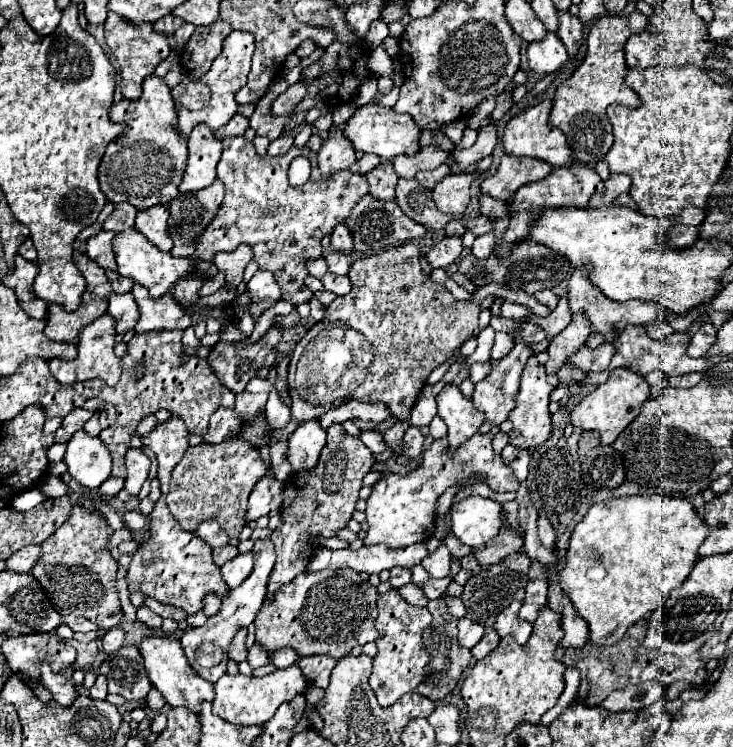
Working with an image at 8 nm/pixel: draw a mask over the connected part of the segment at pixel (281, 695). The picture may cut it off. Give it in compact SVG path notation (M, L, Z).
M288 666L284 670L276 670L272 674L266 674L262 678L254 678L254 676L244 676L244 674L224 674L216 684L216 696L212 700L212 712L224 720L230 722L238 722L238 724L264 724L266 720L270 720L274 716L274 712L278 710L278 706L282 702L290 702L298 692L304 692L306 688L306 678L302 676L298 666Z

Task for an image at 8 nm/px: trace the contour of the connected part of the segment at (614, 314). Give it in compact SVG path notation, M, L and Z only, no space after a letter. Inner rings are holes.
M574 270L568 282L568 306L572 314L582 312L586 316L586 320L590 322L590 330L594 334L602 334L606 342L614 342L618 338L618 334L626 328L626 326L650 326L652 322L662 320L662 308L654 302L646 302L646 300L628 300L628 302L614 302L608 300L606 296L602 296L602 292L598 292L598 288L594 288L594 284L590 284L590 280L586 280L586 276L582 276L582 272Z

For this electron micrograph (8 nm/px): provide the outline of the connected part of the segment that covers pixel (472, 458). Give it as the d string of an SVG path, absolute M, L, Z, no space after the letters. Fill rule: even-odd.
M474 434L456 450L448 452L446 438L438 438L430 444L428 450L422 452L420 464L414 472L396 474L390 470L382 472L382 478L372 486L372 494L366 506L366 522L368 532L364 538L364 546L386 544L388 548L402 548L416 542L424 542L434 534L434 504L438 496L472 474L482 474L486 484L494 492L516 492L518 480L512 470L502 462L500 456L492 452L492 436L490 434Z

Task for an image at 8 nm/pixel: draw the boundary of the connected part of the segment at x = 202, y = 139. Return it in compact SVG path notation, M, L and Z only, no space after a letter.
M198 124L188 136L188 162L184 178L178 186L180 194L196 192L206 188L216 178L216 164L222 154L222 144L214 138L206 124Z

